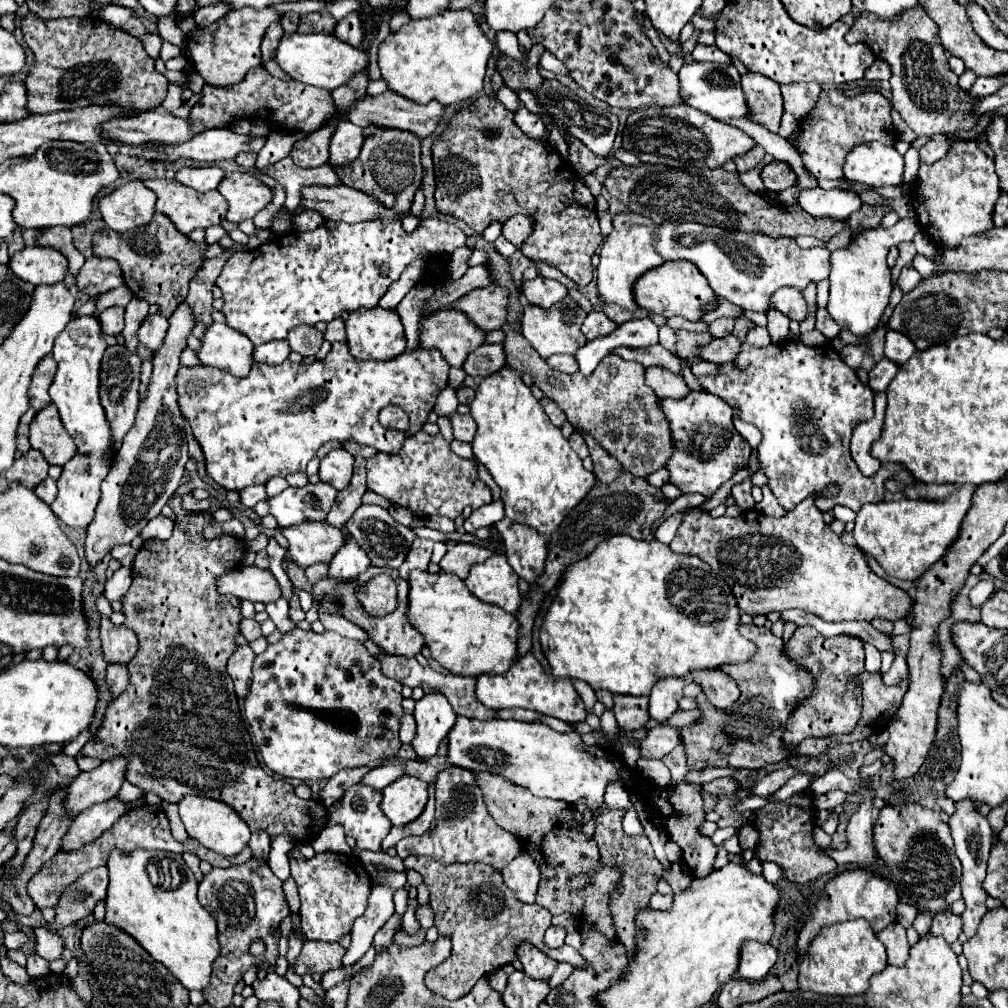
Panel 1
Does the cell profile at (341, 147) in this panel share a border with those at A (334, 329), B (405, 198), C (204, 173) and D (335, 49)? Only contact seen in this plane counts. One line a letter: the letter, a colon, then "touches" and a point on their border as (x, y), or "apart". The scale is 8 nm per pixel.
A: apart
B: touches (355, 158)
C: apart
D: apart

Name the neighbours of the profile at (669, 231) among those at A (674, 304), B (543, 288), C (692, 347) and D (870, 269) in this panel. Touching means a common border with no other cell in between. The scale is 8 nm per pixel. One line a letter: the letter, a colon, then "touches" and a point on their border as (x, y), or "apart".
A: touches (699, 271)
B: apart
C: apart
D: touches (830, 265)

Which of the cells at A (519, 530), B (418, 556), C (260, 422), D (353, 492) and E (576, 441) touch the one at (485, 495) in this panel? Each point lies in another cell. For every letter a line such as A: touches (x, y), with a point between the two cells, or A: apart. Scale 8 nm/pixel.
A: apart
B: apart
C: touches (396, 451)
D: touches (366, 475)
E: apart

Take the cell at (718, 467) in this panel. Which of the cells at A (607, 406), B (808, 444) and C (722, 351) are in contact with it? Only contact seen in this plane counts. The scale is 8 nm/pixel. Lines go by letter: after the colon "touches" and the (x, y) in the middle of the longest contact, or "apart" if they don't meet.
A: touches (670, 432)
B: touches (719, 397)
C: apart

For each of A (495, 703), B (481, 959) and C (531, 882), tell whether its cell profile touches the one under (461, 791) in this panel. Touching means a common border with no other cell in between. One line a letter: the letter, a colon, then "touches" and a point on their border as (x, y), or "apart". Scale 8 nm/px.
A: apart
B: touches (455, 862)
C: touches (510, 861)

